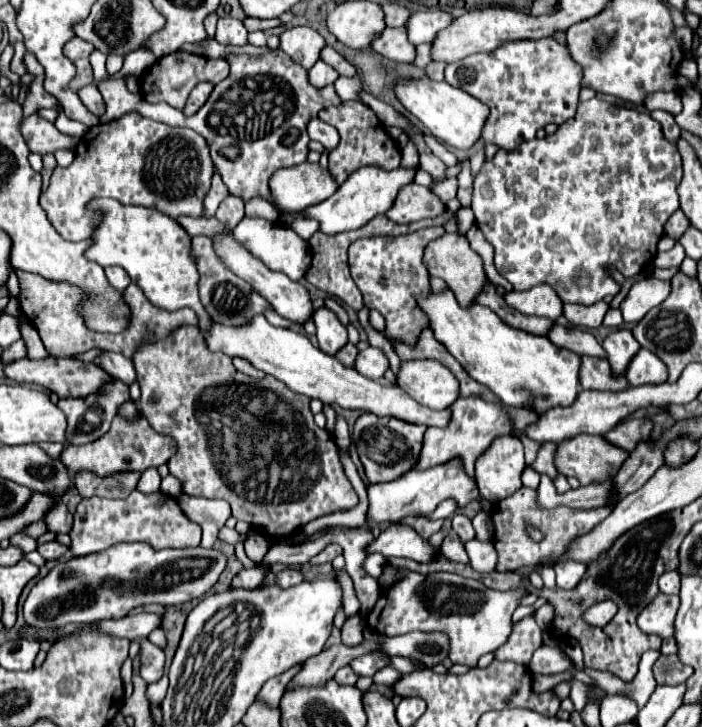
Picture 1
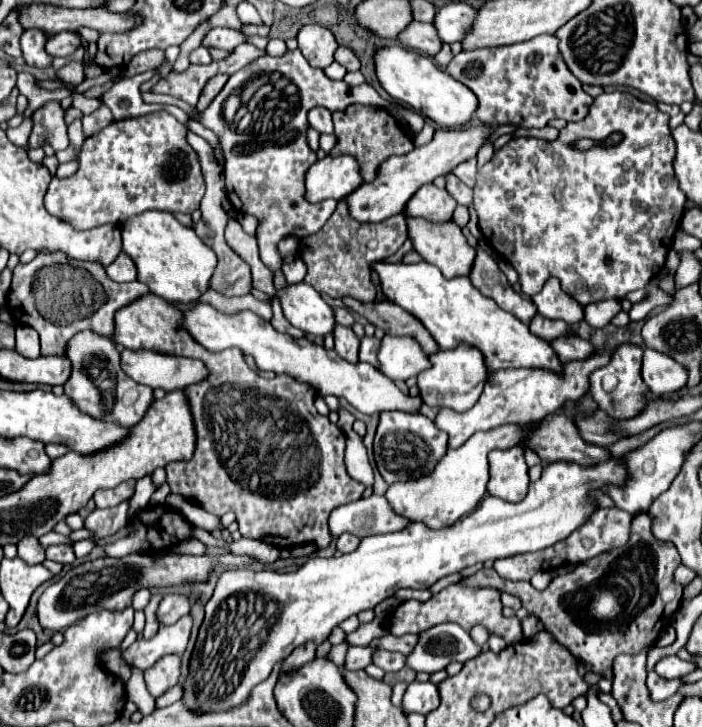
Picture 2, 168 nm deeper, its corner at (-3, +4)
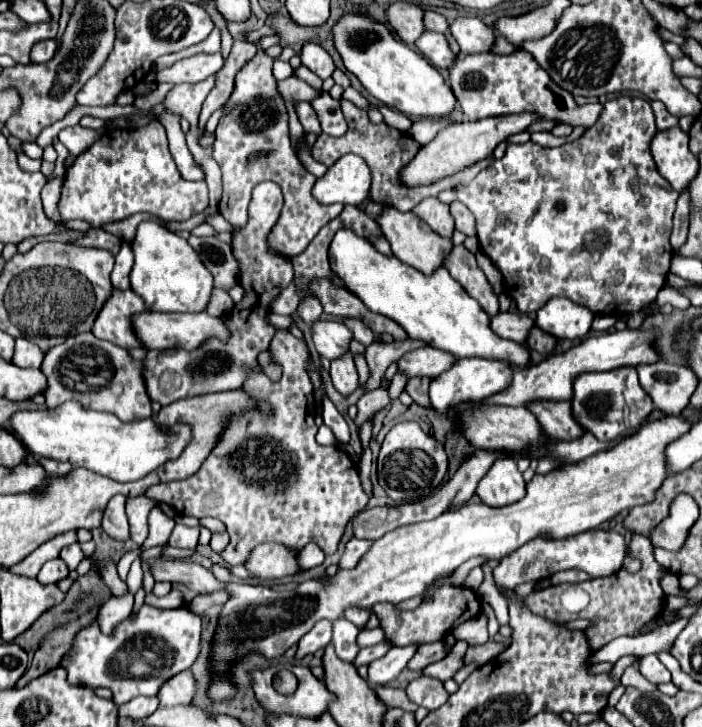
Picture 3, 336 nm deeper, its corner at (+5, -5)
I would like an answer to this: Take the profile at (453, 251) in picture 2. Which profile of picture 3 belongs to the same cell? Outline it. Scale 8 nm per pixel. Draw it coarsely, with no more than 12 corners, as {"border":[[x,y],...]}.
{"border":[[412,212],[376,218],[400,262],[436,272],[454,246]]}

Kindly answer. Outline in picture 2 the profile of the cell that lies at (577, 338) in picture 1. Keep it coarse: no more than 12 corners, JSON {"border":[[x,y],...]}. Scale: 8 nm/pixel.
{"border":[[540,313],[528,325],[536,337],[552,341],[572,333],[564,321]]}

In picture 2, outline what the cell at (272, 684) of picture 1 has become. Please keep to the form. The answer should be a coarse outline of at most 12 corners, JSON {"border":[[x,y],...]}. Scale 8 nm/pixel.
{"border":[[316,643],[296,647],[284,661],[282,673],[312,661]]}

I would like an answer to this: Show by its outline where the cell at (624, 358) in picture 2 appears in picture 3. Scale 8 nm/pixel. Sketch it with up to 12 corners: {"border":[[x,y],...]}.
{"border":[[636,368],[576,378],[572,412],[598,440],[654,410]]}

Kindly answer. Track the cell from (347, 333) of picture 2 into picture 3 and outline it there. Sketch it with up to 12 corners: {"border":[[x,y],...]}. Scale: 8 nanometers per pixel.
{"border":[[352,352],[330,362],[330,376],[340,394],[358,388]]}

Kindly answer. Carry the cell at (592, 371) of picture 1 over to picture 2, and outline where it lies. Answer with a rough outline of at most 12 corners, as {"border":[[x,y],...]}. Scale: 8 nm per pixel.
{"border":[[576,335],[550,341],[562,363],[586,359],[594,347]]}

